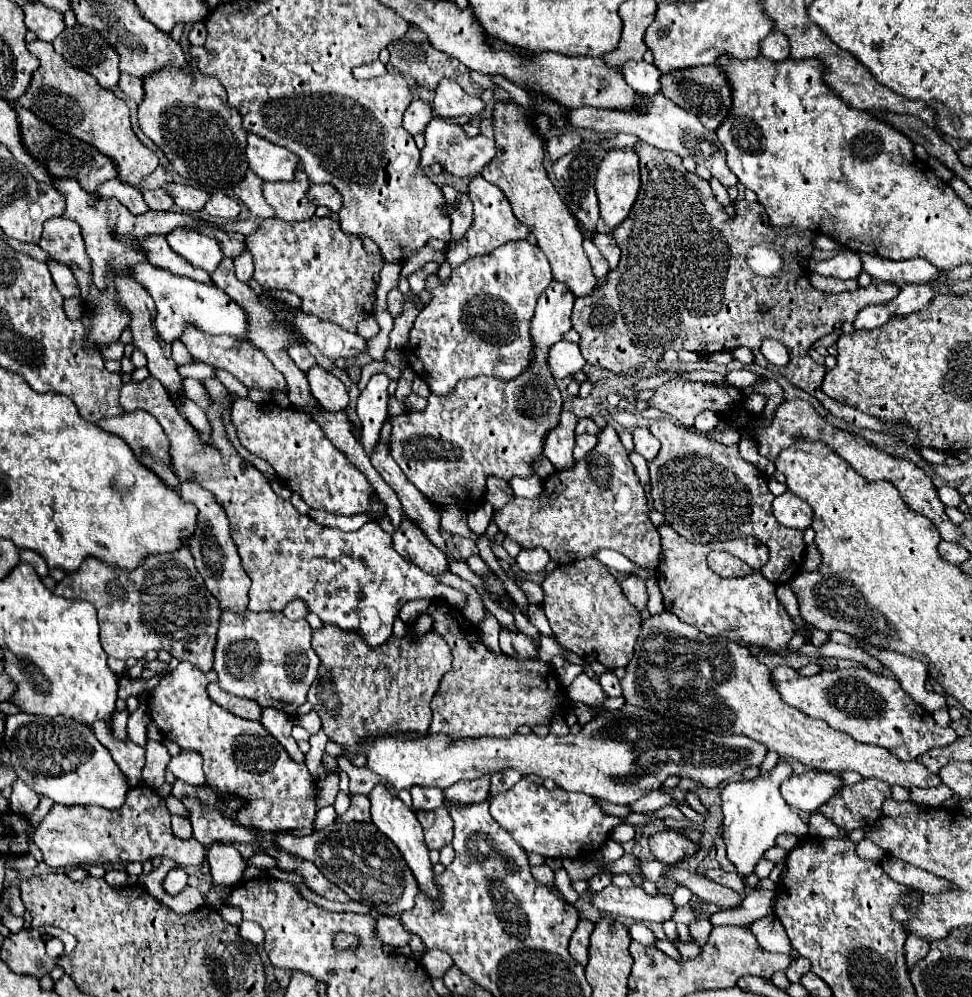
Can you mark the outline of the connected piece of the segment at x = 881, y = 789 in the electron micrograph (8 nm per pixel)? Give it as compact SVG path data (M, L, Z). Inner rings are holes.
M863 780L855 786L845 786L831 798L821 812L831 818L839 828L855 830L879 820L883 802L891 796L891 788L883 780Z

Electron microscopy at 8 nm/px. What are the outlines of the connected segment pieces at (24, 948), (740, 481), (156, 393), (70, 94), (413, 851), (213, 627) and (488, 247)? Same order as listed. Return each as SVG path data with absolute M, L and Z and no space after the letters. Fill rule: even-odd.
M33 928L33 930L21 930L17 934L11 934L1 944L1 958L15 974L31 974L41 978L57 966L57 958L51 958L45 952L45 944L41 942L43 934L59 938L65 944L67 954L77 946L77 940L69 932L59 928L49 928L49 930Z
M669 418L655 420L649 430L661 442L657 458L649 462L653 506L677 534L693 544L741 536L759 538L769 548L769 562L761 574L771 584L785 584L803 570L803 532L781 526L773 518L771 502L775 496L767 488L767 476L739 454L737 444L719 444L677 426Z
M151 376L143 382L131 380L123 384L119 402L127 412L143 408L153 414L171 440L171 460L181 482L195 478L195 482L209 488L225 508L231 536L251 579L247 606L251 612L279 612L289 600L301 598L323 622L337 624L343 630L357 630L369 646L379 646L393 634L393 622L401 606L409 600L435 600L443 596L449 606L457 610L465 608L467 594L437 582L431 574L423 574L419 566L395 554L391 536L377 522L367 522L357 532L341 532L313 522L307 514L299 514L289 500L279 498L271 490L267 478L251 462L243 460L227 440L219 402L213 402L207 414L213 428L213 446L207 446L199 430L179 416L163 384Z
M33 40L27 44L27 48L39 58L41 66L35 70L25 94L13 100L11 104L15 104L17 108L27 108L49 126L61 132L69 132L71 136L81 138L91 146L97 146L103 154L111 156L119 164L119 180L127 184L141 182L147 174L157 168L155 152L151 152L135 136L131 128L129 108L121 98L117 98L111 90L101 88L97 78L93 78L85 70L69 66L49 42Z
M377 784L369 792L369 800L371 800L371 818L373 818L373 824L379 828L379 832L383 832L389 840L393 840L397 844L397 848L401 850L407 866L415 874L421 892L425 892L429 896L437 894L435 882L433 882L435 874L433 874L433 868L431 868L431 862L429 862L429 850L425 846L425 840L423 840L423 828L421 828L419 820L415 818L413 810L407 808L395 794L391 794L385 784Z
M181 546L177 552L167 554L149 554L139 568L125 570L121 566L111 566L101 562L95 556L87 556L85 562L75 572L67 572L67 576L53 590L57 596L69 600L87 600L95 606L101 626L101 644L107 656L113 658L143 658L149 650L169 650L179 660L189 660L199 670L209 672L213 664L213 644L219 628L219 600L203 586L203 578L197 574L195 558L187 546Z
M475 176L471 182L469 182L469 198L473 202L473 224L469 226L467 234L463 240L459 242L453 242L447 250L447 262L451 264L451 268L455 266L461 266L463 262L467 262L467 258L473 258L473 256L483 256L483 254L489 254L491 250L495 250L497 246L505 244L505 242L511 242L511 240L523 240L527 238L529 230L525 224L521 224L515 214L509 210L509 200L505 198L505 194L489 184L483 176Z

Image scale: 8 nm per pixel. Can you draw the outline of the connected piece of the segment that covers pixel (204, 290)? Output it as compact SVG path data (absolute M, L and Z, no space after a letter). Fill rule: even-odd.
M143 262L137 268L133 268L133 276L149 290L149 294L155 300L157 306L155 326L165 342L179 340L187 324L193 324L195 328L207 334L231 334L231 336L243 334L243 338L249 336L247 312L233 298L213 298L213 284L197 284L191 278L183 278L171 274L169 270L155 268L149 262Z

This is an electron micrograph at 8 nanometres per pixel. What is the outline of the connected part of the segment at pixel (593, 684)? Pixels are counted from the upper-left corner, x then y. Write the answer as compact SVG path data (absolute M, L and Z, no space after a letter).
M579 674L571 682L571 686L567 688L567 696L569 696L569 700L583 702L593 710L599 710L603 706L603 702L607 700L607 694L603 692L601 684L593 678L589 678L587 674Z

